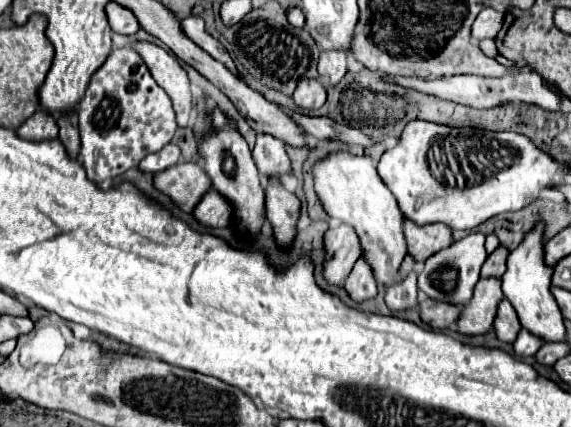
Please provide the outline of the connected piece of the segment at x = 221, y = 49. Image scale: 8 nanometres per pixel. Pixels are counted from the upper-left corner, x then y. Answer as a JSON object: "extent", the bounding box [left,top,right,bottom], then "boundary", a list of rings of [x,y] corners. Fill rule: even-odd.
{"extent":[181,16,239,76],"boundary":[[[199,16],[185,18],[185,20],[181,20],[181,26],[183,26],[183,32],[185,32],[195,44],[199,44],[199,46],[205,48],[207,52],[211,52],[211,56],[213,56],[215,60],[223,62],[231,72],[235,72],[235,74],[239,76],[239,72],[237,72],[237,68],[235,68],[235,62],[229,58],[229,52],[225,50],[225,46],[205,30],[205,20],[203,20],[203,18],[199,18]]]}

